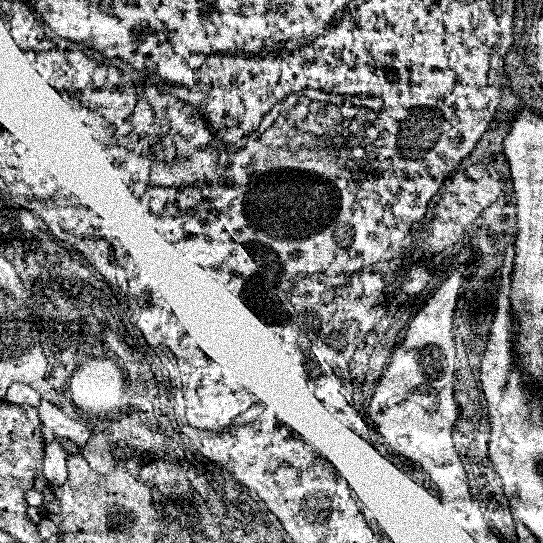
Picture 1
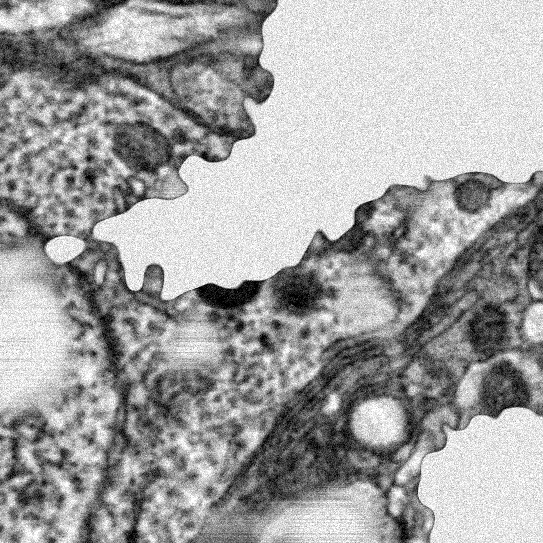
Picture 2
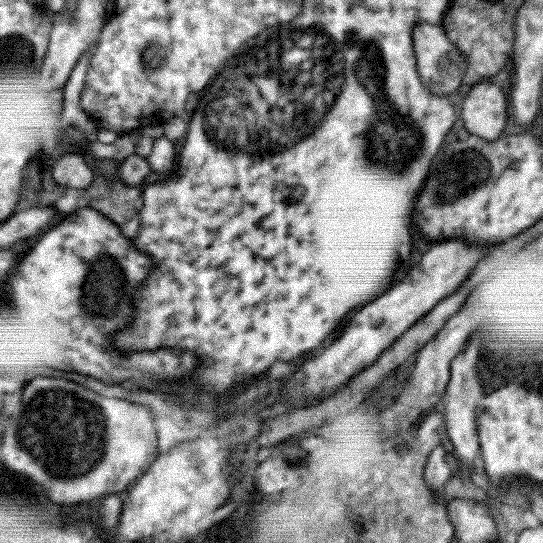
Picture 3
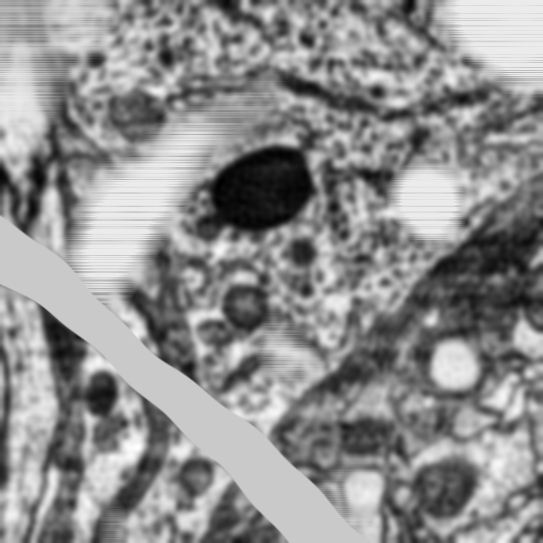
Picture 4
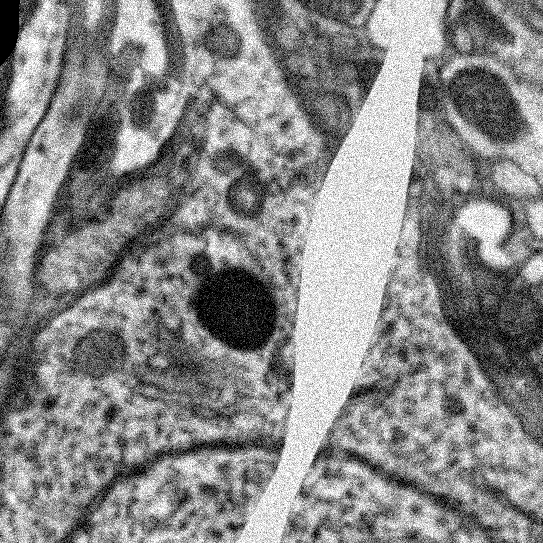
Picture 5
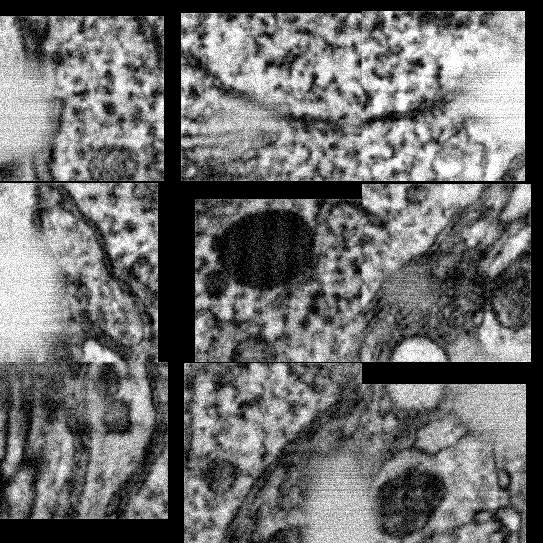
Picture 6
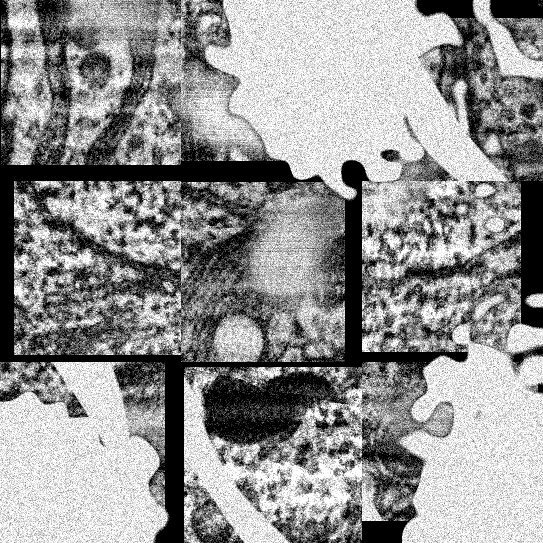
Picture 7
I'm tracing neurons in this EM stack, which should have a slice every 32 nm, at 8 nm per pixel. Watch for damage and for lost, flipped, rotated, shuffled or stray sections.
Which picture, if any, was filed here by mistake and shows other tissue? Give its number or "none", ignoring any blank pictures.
3

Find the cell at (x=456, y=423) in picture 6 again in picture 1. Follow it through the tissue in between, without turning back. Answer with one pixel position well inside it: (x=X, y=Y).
(x=98, y=454)

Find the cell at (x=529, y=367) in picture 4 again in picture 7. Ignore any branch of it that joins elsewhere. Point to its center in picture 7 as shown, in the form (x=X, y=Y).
(x=324, y=352)

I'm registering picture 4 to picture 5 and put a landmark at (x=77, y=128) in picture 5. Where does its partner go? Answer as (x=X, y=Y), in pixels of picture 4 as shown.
(x=42, y=360)

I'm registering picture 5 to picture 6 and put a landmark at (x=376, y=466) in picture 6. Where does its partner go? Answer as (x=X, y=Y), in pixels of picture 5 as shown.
(x=454, y=134)

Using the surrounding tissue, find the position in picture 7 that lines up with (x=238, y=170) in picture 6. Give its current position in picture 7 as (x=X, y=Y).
(x=118, y=323)

